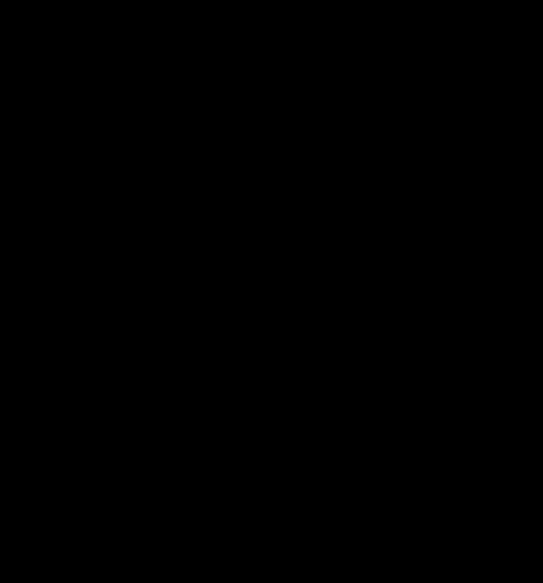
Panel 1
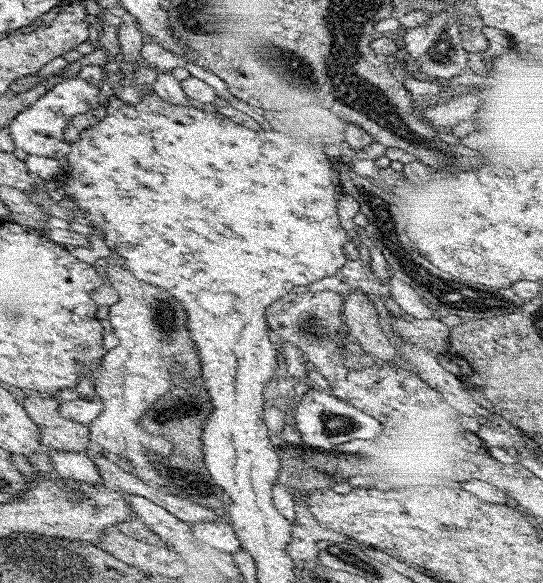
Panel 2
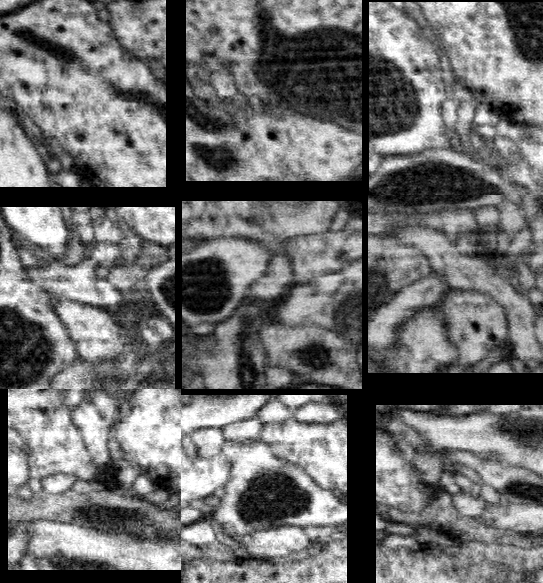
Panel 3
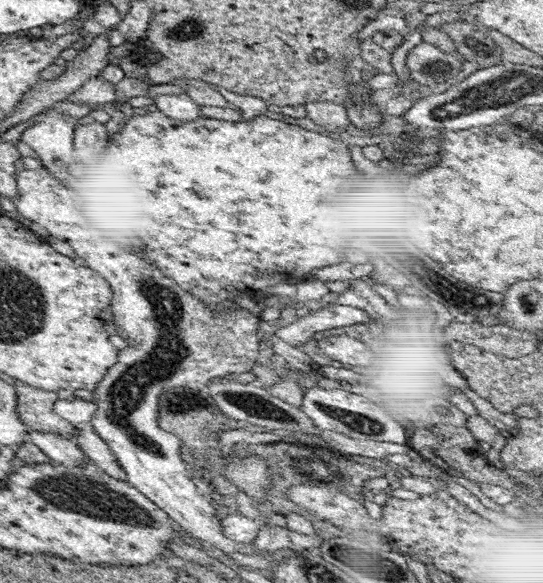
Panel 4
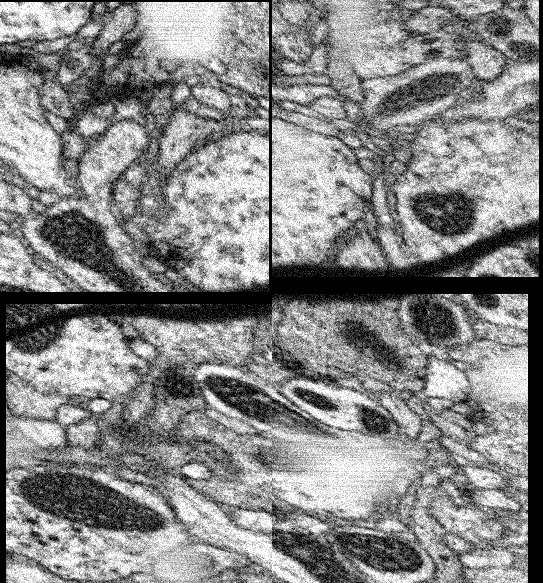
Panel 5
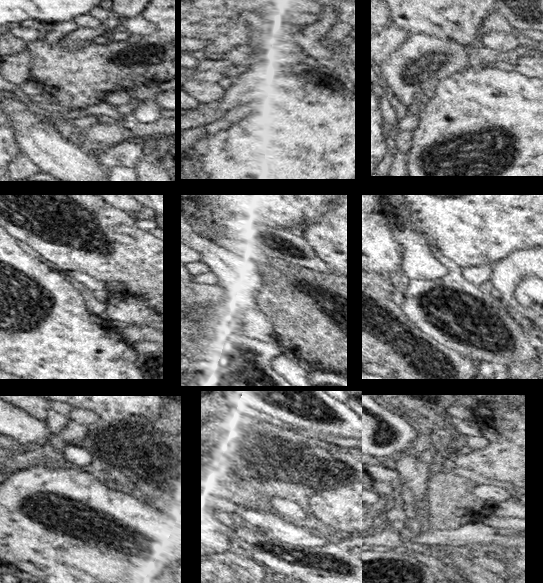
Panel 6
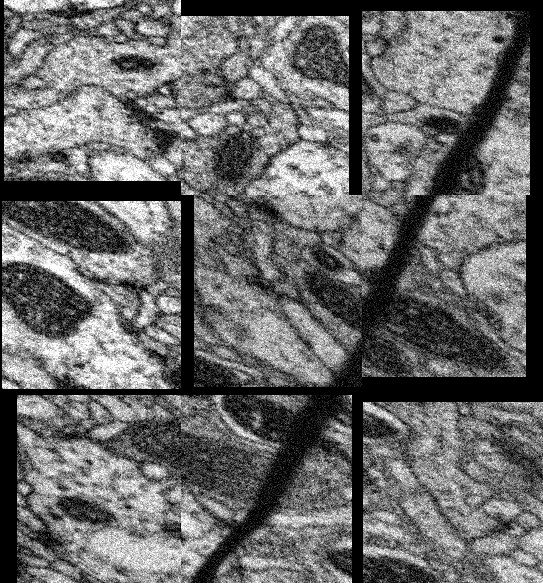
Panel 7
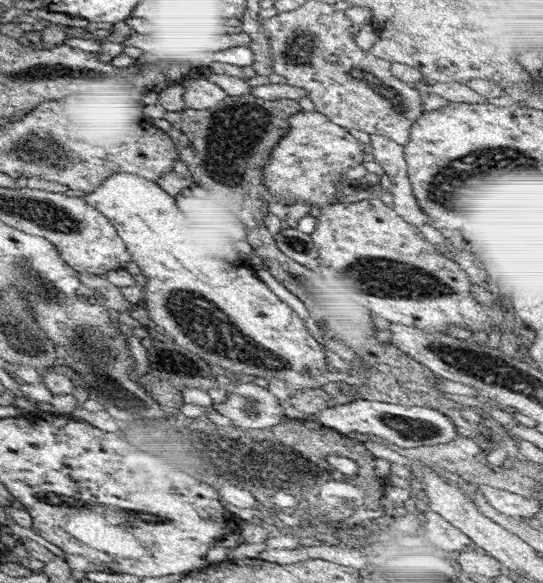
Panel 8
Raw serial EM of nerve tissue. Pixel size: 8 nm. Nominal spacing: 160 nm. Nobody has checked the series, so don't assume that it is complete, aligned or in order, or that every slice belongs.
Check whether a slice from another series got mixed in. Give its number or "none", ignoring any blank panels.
3

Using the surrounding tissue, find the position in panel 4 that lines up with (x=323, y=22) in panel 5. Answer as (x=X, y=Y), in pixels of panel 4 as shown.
(x=341, y=18)

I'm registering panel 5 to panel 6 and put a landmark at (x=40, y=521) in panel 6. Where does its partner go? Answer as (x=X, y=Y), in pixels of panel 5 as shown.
(x=39, y=503)

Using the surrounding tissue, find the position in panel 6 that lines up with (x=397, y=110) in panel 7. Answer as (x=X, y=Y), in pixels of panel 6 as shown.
(x=416, y=42)

